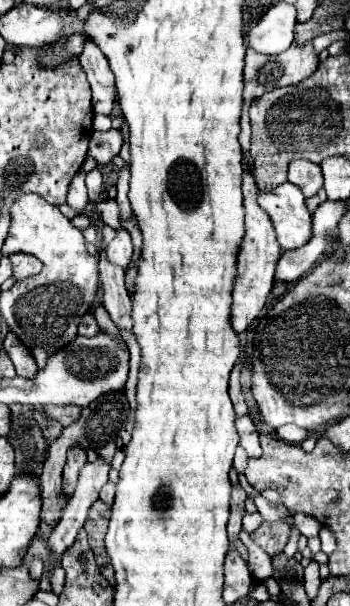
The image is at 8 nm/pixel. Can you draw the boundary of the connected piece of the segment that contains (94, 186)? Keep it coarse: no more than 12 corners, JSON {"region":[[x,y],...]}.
{"region":[[94,169],[86,175],[90,201],[102,193],[102,173]]}

